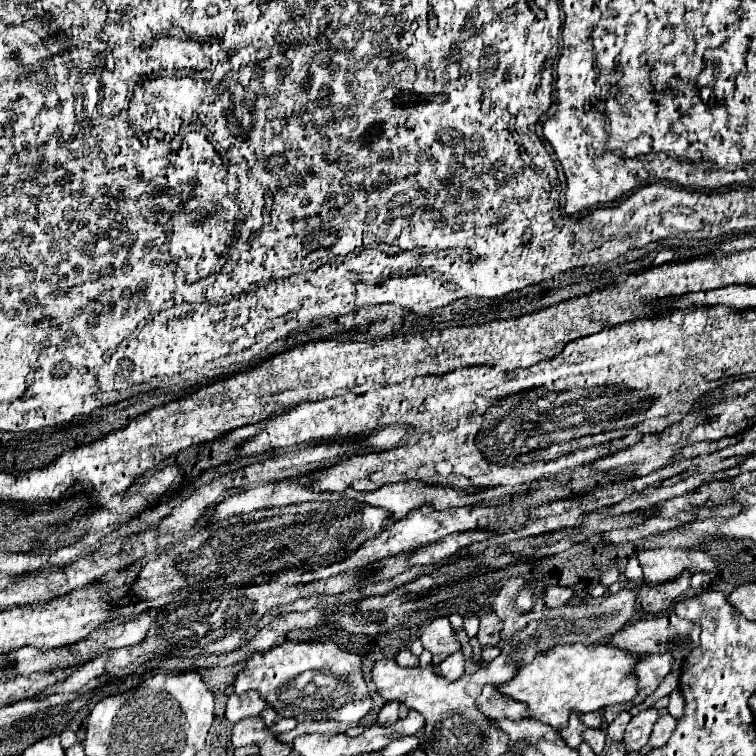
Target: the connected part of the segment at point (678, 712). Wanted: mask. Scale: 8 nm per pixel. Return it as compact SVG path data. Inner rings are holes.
M673 690L671 692L671 702L669 702L669 714L673 716L673 718L679 718L679 716L683 716L683 706L685 706L685 700L683 700L683 696L681 696L681 692L679 690Z

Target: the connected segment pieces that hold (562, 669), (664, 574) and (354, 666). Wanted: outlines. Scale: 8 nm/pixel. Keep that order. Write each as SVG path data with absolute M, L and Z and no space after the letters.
M611 644L555 646L547 654L537 654L533 662L521 666L517 676L503 684L499 692L517 702L525 702L529 718L559 730L567 722L569 712L597 712L609 704L631 702L639 692L639 680L633 674L637 662L639 656Z
M663 548L645 550L637 556L645 584L663 584L681 576L685 570L697 572L719 572L719 564L701 550L689 548Z
M285 642L267 652L257 652L251 656L247 666L237 674L235 692L243 694L247 690L257 690L261 696L285 718L305 720L327 720L335 718L339 722L359 722L365 718L373 706L373 698L363 678L363 658L355 652L339 648L335 642Z

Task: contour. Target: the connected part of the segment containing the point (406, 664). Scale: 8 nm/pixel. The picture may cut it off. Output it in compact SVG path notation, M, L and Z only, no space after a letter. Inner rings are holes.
M403 650L403 652L397 654L395 662L397 662L399 666L403 666L403 668L415 668L415 666L419 666L419 656L411 654L411 650Z

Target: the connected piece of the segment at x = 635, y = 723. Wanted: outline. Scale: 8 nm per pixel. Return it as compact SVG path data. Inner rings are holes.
M655 708L643 710L643 712L639 712L637 716L631 718L631 722L627 724L625 736L623 736L627 752L637 752L637 750L641 750L641 746L647 744L651 728L653 728L657 718L659 718L659 712Z

